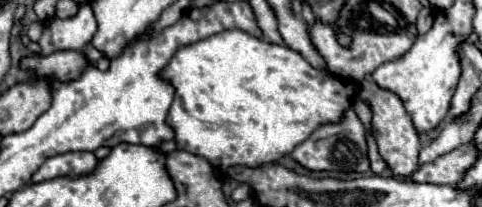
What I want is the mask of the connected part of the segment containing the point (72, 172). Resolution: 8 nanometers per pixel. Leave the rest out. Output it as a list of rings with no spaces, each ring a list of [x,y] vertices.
[[[79,151],[79,153],[63,153],[63,155],[55,155],[49,157],[33,175],[35,183],[53,179],[53,177],[77,177],[83,173],[93,171],[93,167],[97,165],[97,157],[89,151]]]

